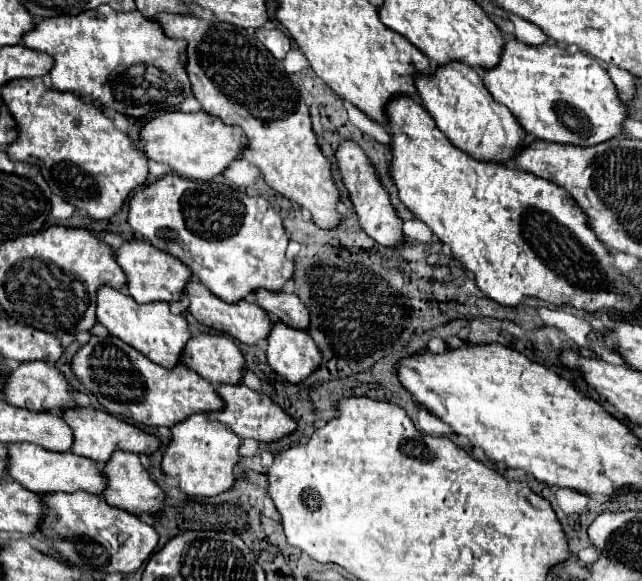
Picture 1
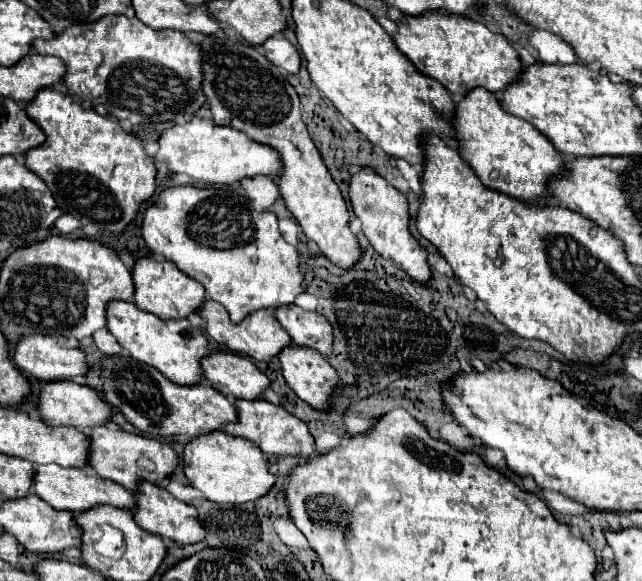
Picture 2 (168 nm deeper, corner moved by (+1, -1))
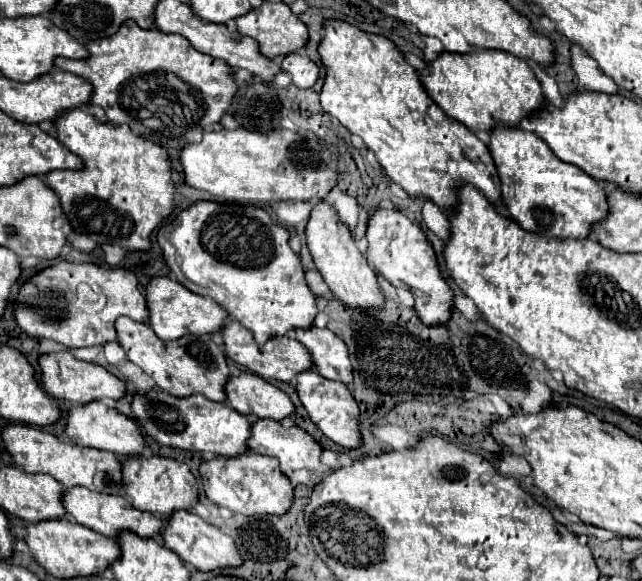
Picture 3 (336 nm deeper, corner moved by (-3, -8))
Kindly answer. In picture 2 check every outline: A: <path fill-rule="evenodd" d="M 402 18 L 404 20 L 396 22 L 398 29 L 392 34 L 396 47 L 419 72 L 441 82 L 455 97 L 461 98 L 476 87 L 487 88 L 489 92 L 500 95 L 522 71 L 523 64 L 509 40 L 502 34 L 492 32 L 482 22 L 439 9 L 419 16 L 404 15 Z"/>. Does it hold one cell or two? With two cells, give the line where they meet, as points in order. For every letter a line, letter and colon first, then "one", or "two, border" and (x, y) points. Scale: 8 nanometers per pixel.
A: one

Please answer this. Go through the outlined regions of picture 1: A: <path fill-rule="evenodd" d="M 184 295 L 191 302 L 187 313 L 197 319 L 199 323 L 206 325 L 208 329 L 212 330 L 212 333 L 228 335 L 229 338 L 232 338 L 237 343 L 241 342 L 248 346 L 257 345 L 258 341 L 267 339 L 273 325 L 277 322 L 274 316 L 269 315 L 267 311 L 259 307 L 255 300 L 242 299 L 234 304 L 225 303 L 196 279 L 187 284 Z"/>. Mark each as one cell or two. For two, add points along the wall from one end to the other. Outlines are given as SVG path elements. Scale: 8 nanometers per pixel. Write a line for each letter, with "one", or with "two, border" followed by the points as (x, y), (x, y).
A: one

